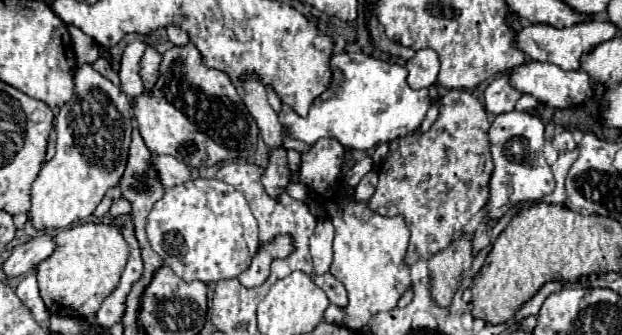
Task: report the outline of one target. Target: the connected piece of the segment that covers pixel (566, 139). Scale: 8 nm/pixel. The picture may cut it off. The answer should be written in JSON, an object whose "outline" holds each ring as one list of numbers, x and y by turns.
{"outline":[[562,130,560,134,554,136,552,146,554,146,558,152,566,152,566,150,574,150,574,148,576,148,576,142,574,142,574,138,572,138,572,134,570,134,568,130]]}

